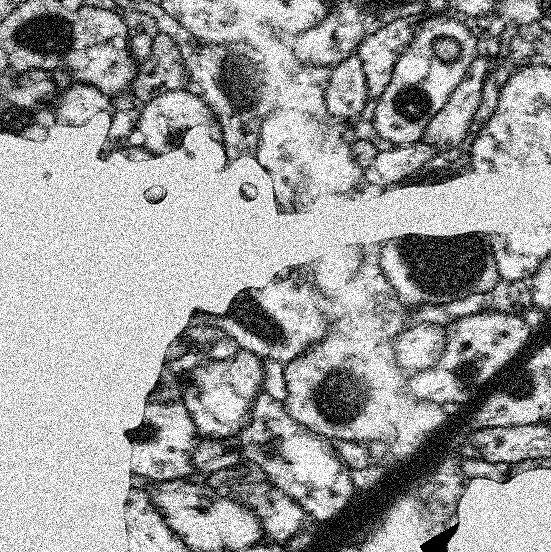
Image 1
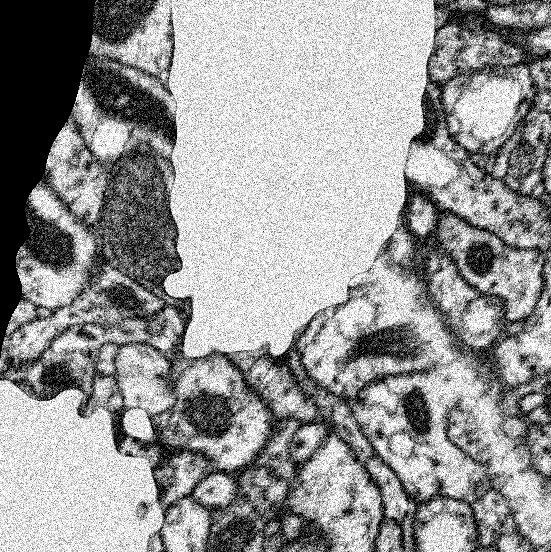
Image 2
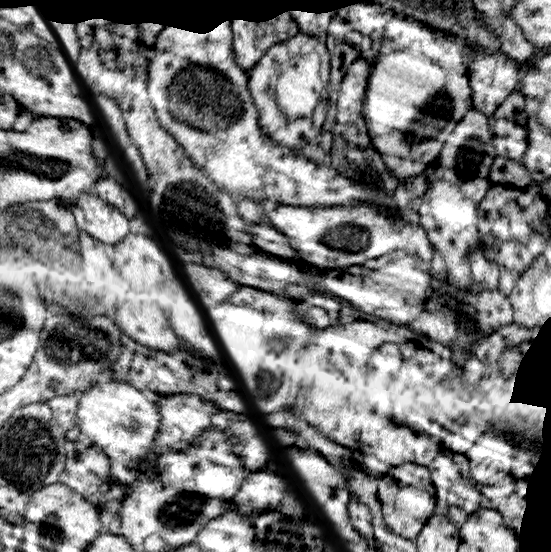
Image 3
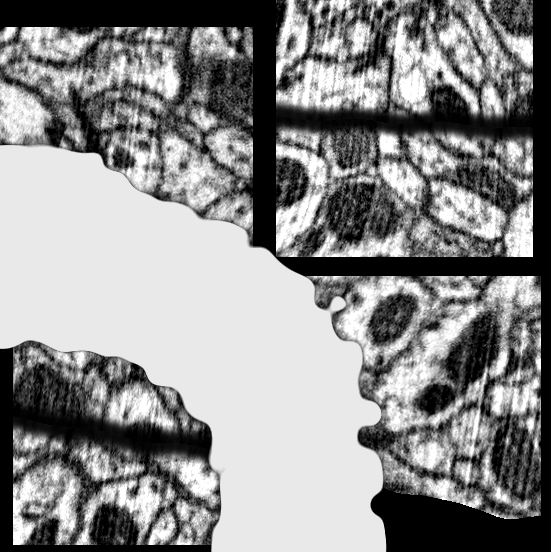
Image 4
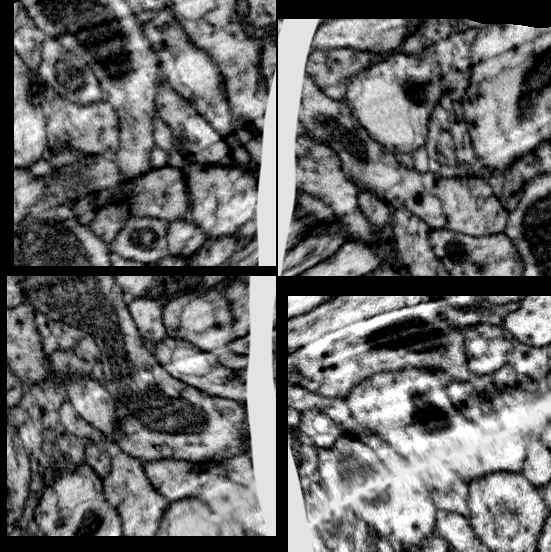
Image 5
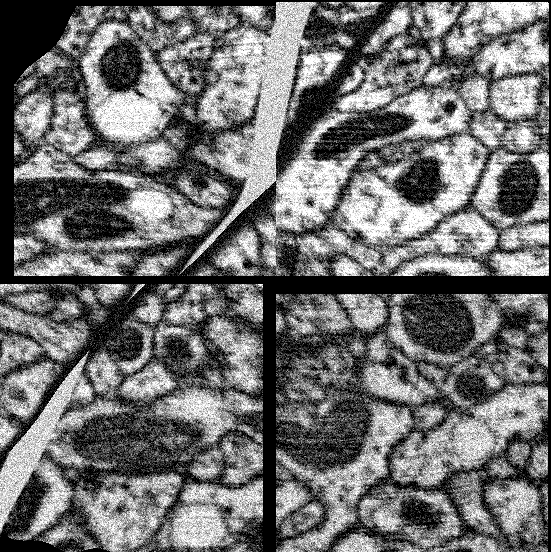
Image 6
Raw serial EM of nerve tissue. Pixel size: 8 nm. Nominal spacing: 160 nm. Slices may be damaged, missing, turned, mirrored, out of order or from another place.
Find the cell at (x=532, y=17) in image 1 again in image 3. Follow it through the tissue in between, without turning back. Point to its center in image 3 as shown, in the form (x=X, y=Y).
(x=8, y=61)

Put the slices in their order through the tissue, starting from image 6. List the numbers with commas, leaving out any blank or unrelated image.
6, 5, 2, 3, 4, 1

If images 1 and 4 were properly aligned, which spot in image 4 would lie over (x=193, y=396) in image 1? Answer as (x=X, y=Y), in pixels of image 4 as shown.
(x=2, y=139)

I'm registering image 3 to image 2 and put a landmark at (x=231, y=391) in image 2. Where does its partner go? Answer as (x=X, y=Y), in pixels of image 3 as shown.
(x=206, y=401)

